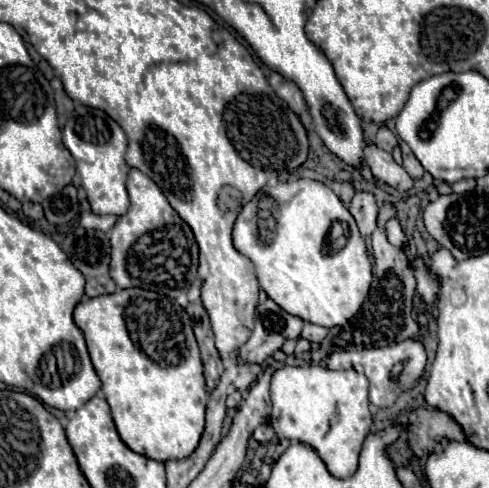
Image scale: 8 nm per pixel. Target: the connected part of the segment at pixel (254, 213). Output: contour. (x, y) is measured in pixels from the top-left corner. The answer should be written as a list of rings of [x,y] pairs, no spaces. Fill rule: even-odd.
[[[302,177],[262,187],[236,217],[232,241],[254,263],[258,283],[268,297],[304,321],[322,327],[342,325],[368,297],[372,263],[364,239],[340,197],[320,181]],[[334,221],[348,225],[348,235],[342,235],[344,241],[336,235],[336,251],[330,251],[328,235]]]

